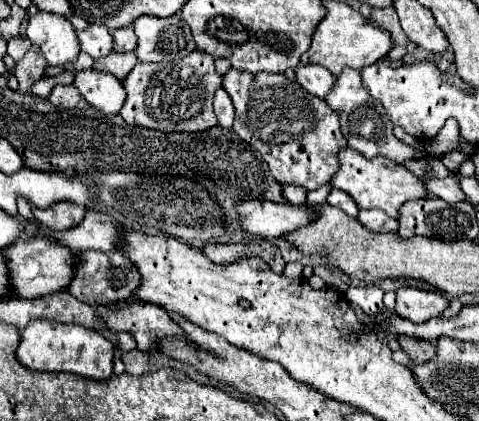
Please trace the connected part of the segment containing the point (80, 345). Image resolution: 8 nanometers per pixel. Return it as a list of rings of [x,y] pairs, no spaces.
[[[36,319],[22,331],[16,357],[24,367],[32,371],[64,371],[94,381],[104,381],[112,377],[114,345],[96,329],[88,329],[76,323],[52,323],[50,319]]]

